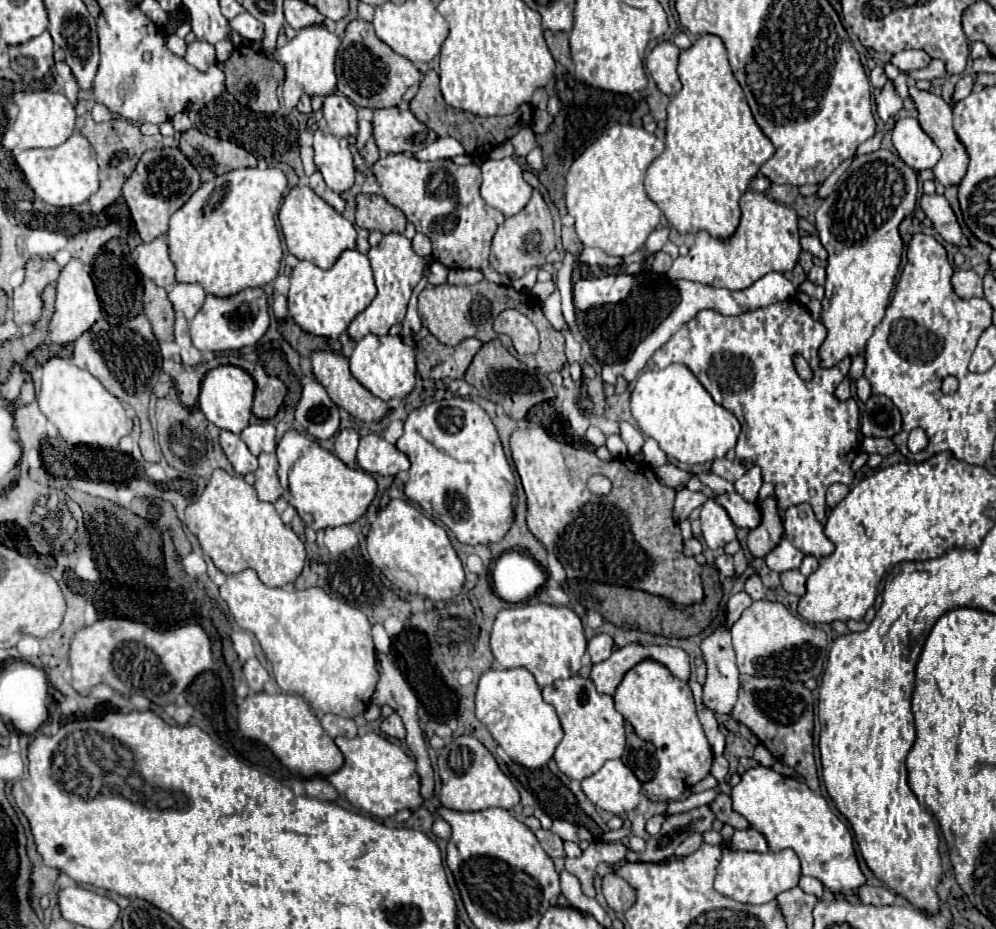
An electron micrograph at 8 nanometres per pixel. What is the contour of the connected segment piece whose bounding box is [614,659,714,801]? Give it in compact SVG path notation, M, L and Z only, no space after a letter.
M646 659L632 667L616 689L614 703L616 711L634 727L636 735L656 747L658 771L652 781L642 785L652 799L674 801L710 773L714 755L698 721L692 691L688 683L676 679L664 665Z

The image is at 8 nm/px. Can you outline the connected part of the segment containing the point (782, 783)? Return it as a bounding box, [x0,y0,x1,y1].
[730,765,866,895]

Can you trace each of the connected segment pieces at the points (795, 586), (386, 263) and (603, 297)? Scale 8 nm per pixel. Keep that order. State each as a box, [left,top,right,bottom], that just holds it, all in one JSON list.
[[780,571,806,597],[348,233,430,341],[574,275,636,311]]

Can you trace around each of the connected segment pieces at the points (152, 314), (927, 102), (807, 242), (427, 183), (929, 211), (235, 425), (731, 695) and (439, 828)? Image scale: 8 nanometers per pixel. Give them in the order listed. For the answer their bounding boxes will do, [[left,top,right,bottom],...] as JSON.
[[144,281,174,341],[910,87,968,187],[802,235,826,261],[372,153,504,269],[920,195,968,247],[198,365,254,435],[702,625,738,711],[432,819,450,839]]

